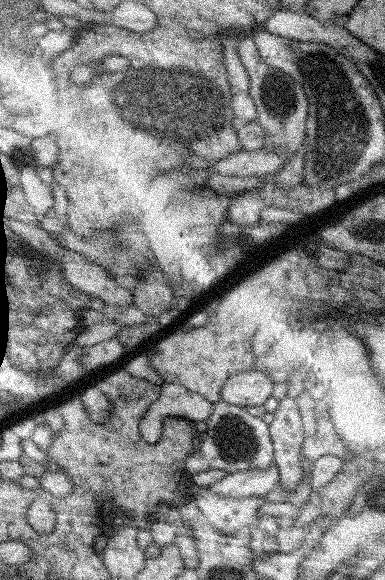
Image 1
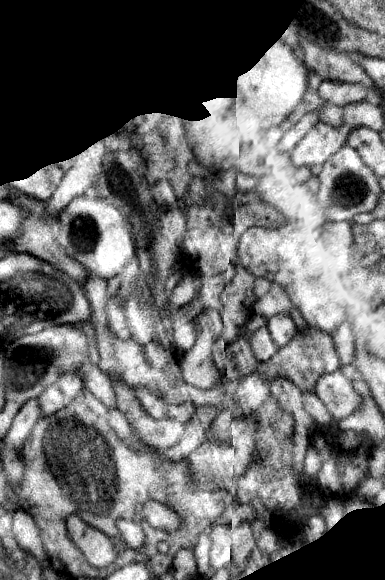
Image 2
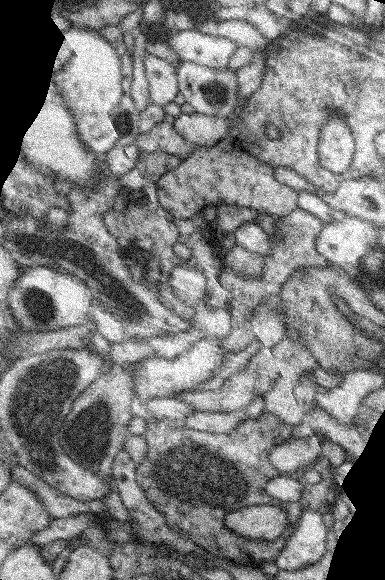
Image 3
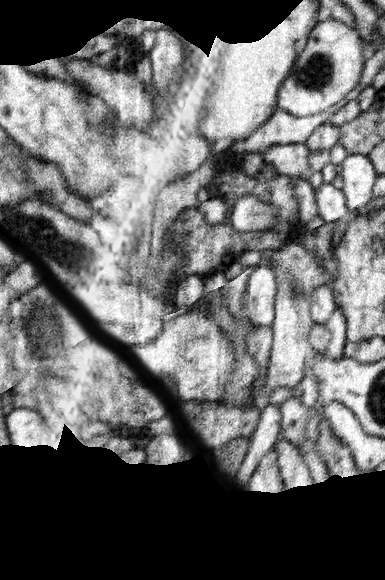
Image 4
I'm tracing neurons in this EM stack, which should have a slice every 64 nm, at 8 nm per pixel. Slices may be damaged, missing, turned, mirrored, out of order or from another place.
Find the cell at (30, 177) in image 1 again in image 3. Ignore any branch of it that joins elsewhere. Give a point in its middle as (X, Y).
(340, 401)

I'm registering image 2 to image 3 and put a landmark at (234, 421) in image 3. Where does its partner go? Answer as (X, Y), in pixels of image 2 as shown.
(146, 454)

